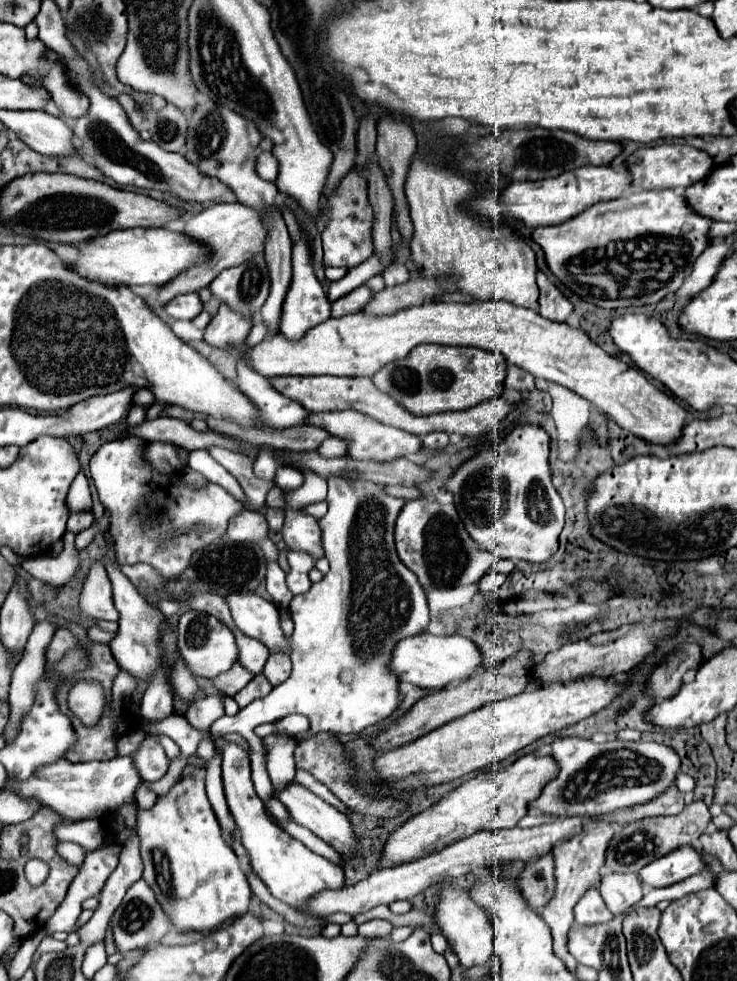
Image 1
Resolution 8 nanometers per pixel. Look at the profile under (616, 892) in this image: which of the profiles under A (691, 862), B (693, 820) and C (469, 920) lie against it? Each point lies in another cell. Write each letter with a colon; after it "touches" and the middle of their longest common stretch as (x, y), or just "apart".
A: touches (639, 879)
B: touches (622, 872)
C: apart

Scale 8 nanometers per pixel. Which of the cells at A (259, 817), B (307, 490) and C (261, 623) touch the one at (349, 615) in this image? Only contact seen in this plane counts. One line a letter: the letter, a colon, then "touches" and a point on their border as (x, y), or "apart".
A: touches (252, 781)
B: touches (327, 489)
C: touches (289, 645)

